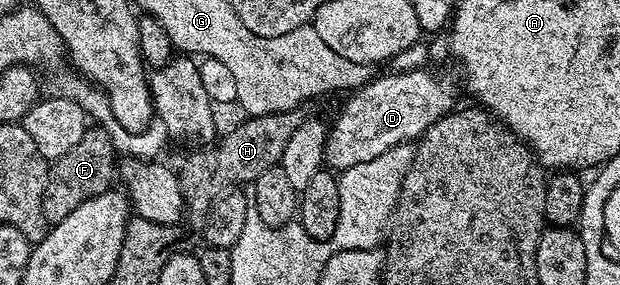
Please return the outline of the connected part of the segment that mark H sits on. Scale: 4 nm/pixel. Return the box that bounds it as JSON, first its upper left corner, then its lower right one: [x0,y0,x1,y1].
[176,109,303,221]

